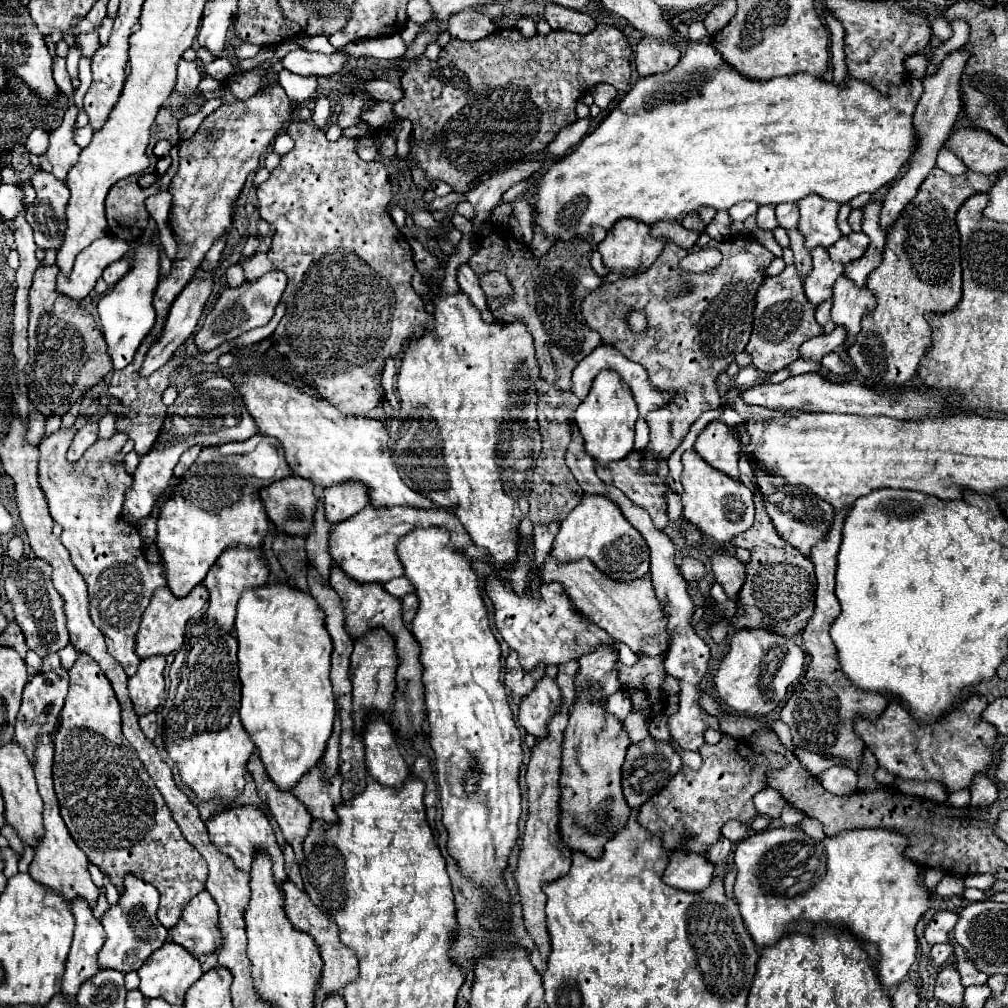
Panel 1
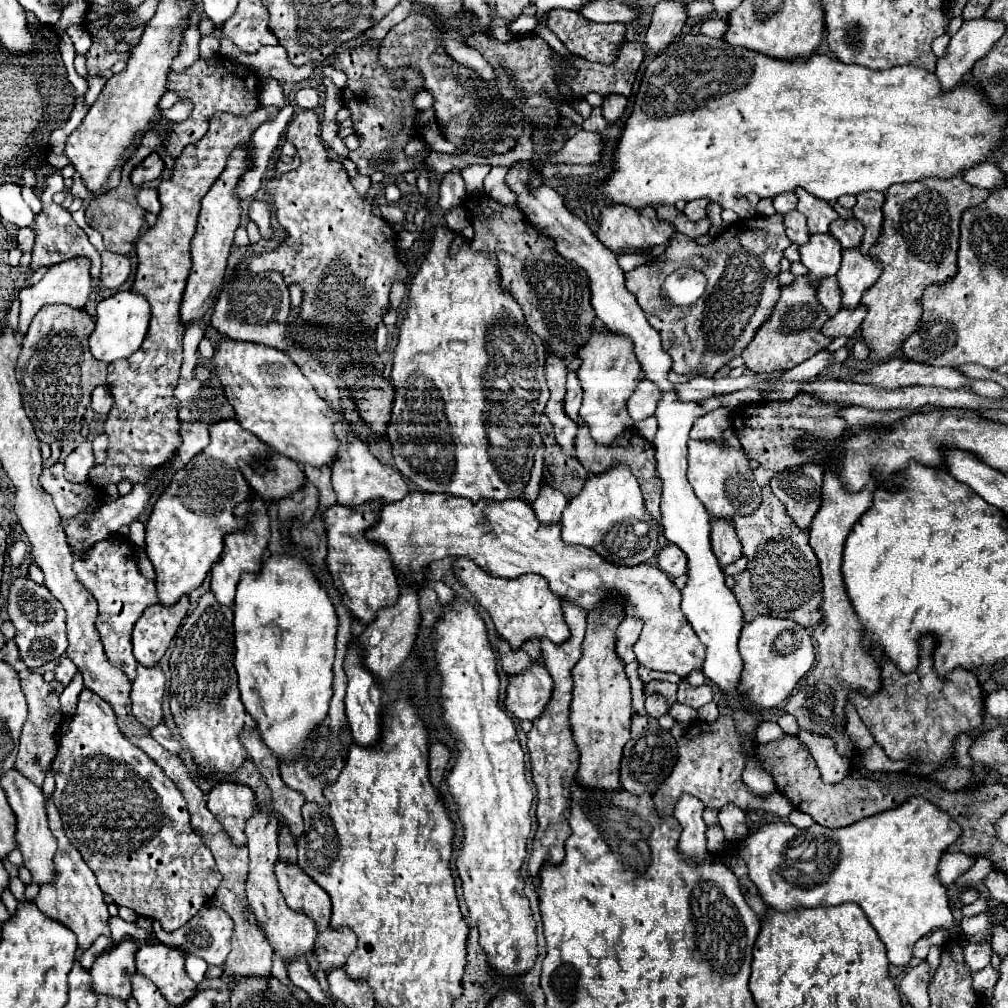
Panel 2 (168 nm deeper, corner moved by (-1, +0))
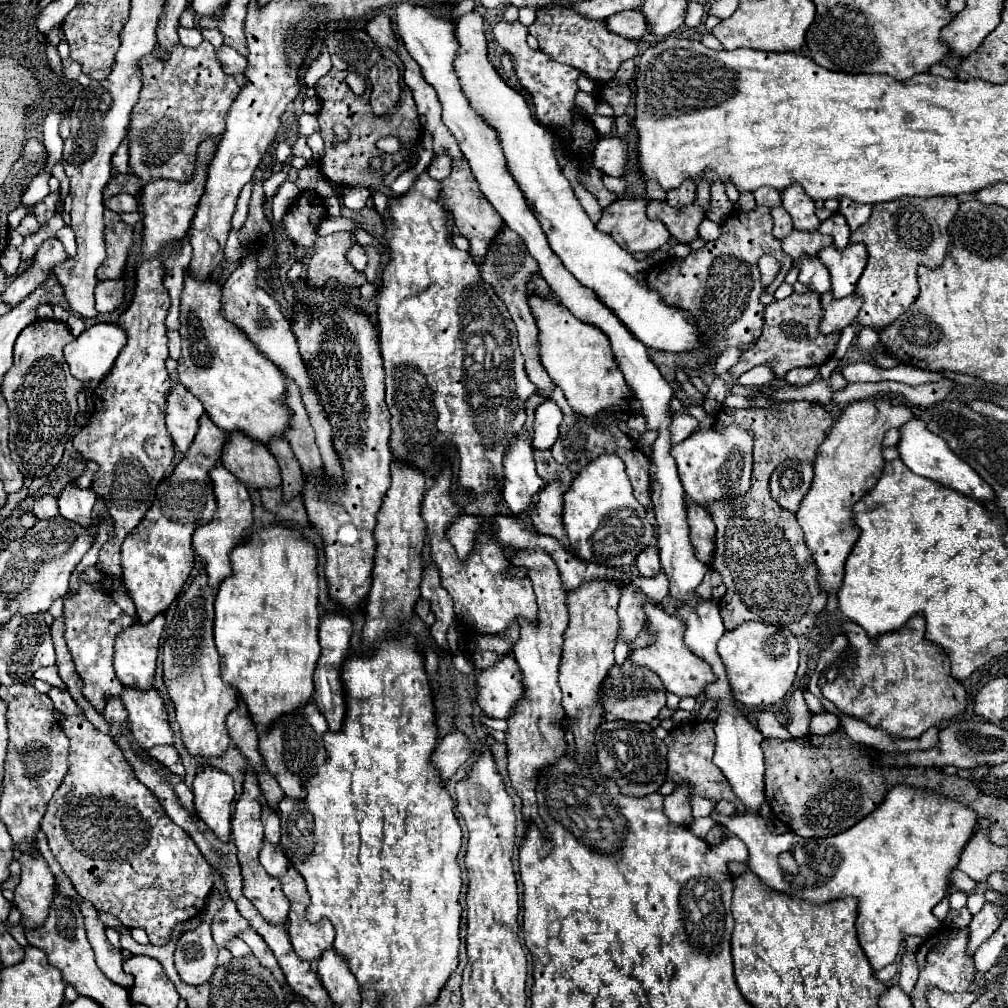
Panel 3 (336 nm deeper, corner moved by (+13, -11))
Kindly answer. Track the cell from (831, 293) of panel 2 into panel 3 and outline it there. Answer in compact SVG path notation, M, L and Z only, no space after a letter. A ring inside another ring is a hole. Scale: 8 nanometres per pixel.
M807 254L801 256L797 260L797 268L799 268L799 282L805 286L811 286L813 292L825 294L831 290L829 272L817 256L807 256Z

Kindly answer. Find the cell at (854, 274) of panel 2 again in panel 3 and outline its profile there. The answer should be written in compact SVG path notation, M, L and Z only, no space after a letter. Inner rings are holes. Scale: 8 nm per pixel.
M849 244L843 250L837 250L835 246L821 248L817 252L821 262L829 268L831 274L831 286L833 286L833 296L843 298L855 292L855 284L859 276L865 270L867 264L867 248L865 244Z

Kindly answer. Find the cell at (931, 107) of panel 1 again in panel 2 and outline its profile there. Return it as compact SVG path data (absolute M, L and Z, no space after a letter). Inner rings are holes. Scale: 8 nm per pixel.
M991 19L965 21L961 29L951 37L949 47L941 59L937 59L935 77L943 91L955 89L963 77L971 71L977 59L985 57L993 43L1005 33L1005 25Z

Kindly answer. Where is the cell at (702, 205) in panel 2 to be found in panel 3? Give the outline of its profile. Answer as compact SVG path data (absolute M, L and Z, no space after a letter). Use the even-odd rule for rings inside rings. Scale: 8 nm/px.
M685 180L679 188L673 188L667 192L667 202L675 208L687 206L695 202L695 182L693 180Z

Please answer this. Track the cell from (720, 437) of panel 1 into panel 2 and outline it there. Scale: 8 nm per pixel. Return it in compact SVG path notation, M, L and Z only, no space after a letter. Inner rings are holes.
M721 407L715 409L707 415L703 415L699 421L695 421L693 429L691 429L691 439L697 441L725 441L723 433L727 429L731 429L733 419L731 419L731 411Z

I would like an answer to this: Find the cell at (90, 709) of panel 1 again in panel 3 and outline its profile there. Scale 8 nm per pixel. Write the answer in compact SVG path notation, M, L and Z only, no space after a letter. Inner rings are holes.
M65 716L61 726L71 740L71 752L69 772L53 794L41 822L49 848L81 898L93 900L99 912L113 914L125 928L145 928L151 944L165 946L177 924L187 922L205 908L207 896L213 890L215 870L197 852L191 836L173 824L159 800L135 780L121 748L109 734L97 730L85 716ZM97 876L103 880L101 884L95 882Z

